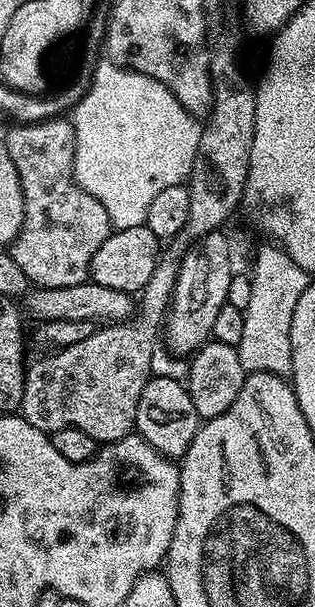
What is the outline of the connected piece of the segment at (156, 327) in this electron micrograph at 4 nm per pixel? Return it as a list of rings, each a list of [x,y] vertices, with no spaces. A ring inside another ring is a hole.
[[[254,93],[219,94],[211,100],[211,108],[201,126],[199,147],[195,153],[195,166],[189,179],[189,220],[185,228],[175,238],[170,239],[173,249],[160,253],[159,262],[153,268],[153,276],[149,276],[149,284],[145,284],[137,295],[134,314],[125,322],[100,325],[85,340],[77,340],[77,344],[65,346],[51,352],[48,358],[39,358],[26,367],[23,375],[23,405],[21,416],[33,428],[41,428],[50,436],[61,428],[81,428],[81,432],[93,436],[96,444],[106,444],[121,440],[135,430],[137,404],[141,400],[141,392],[147,379],[152,377],[150,356],[154,339],[161,334],[165,315],[171,304],[171,293],[175,290],[175,279],[179,277],[180,252],[190,250],[191,243],[197,242],[206,234],[214,234],[219,226],[235,209],[240,209],[243,200],[243,189],[249,176],[249,152],[253,152],[253,132],[257,124],[257,100]]]

